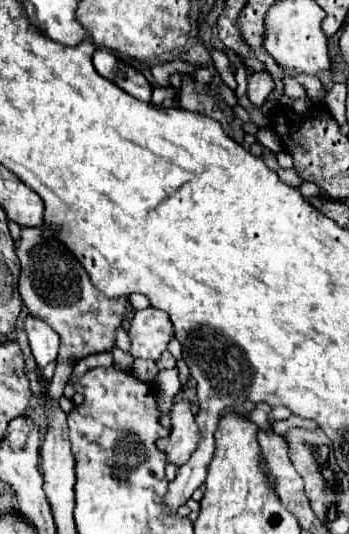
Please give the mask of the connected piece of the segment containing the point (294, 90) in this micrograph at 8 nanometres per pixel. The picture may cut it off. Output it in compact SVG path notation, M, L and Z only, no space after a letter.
M283 80L285 82L285 94L293 100L299 100L299 98L305 98L305 88L297 82L297 80Z

